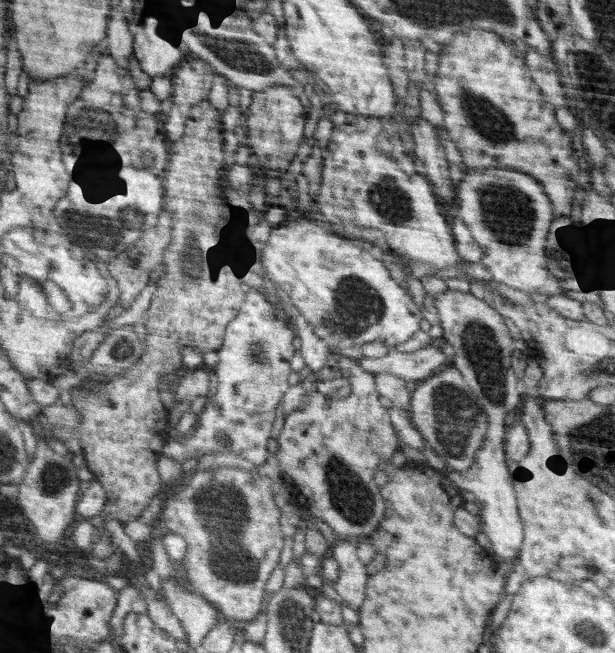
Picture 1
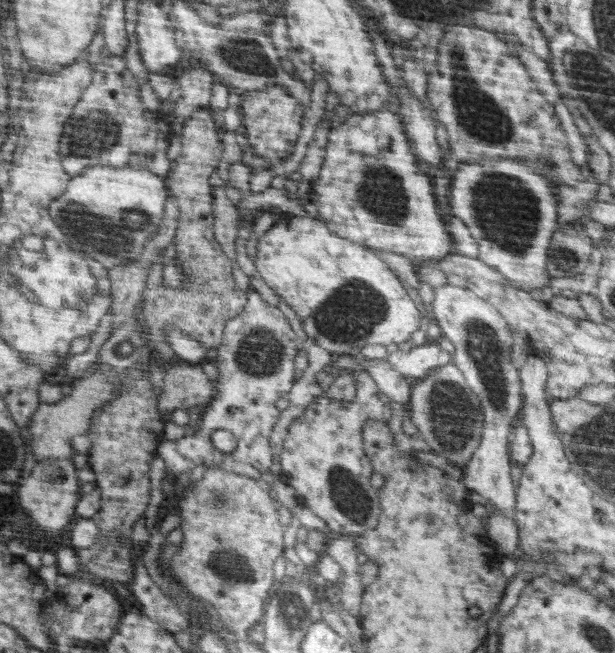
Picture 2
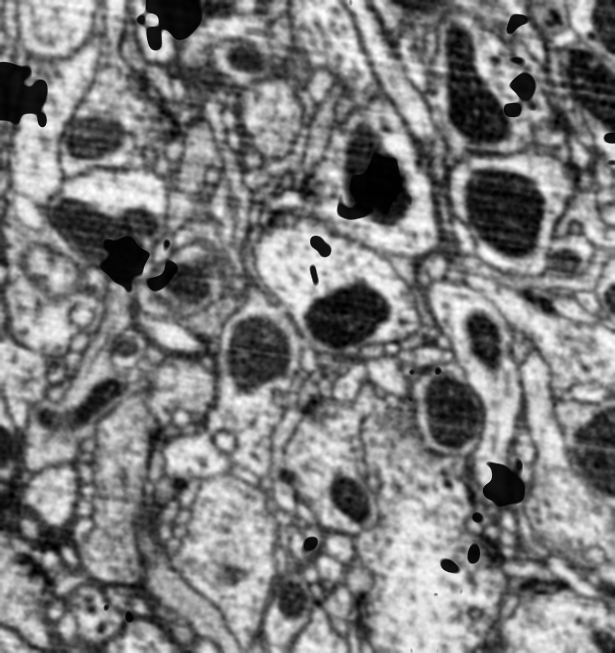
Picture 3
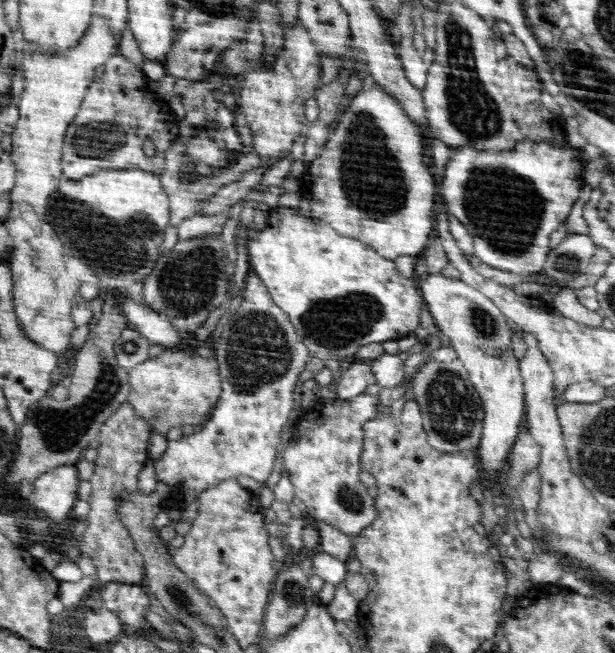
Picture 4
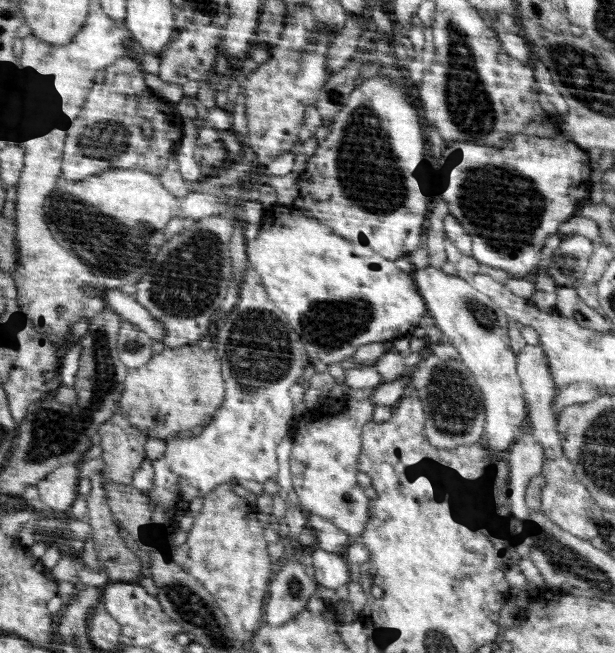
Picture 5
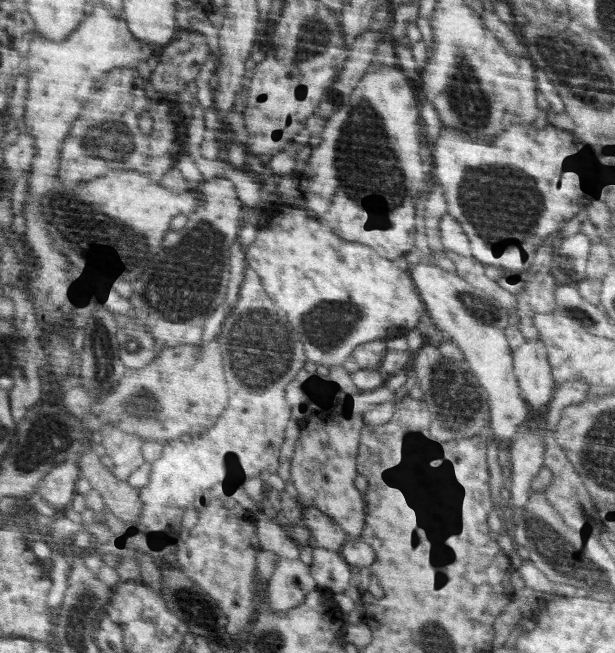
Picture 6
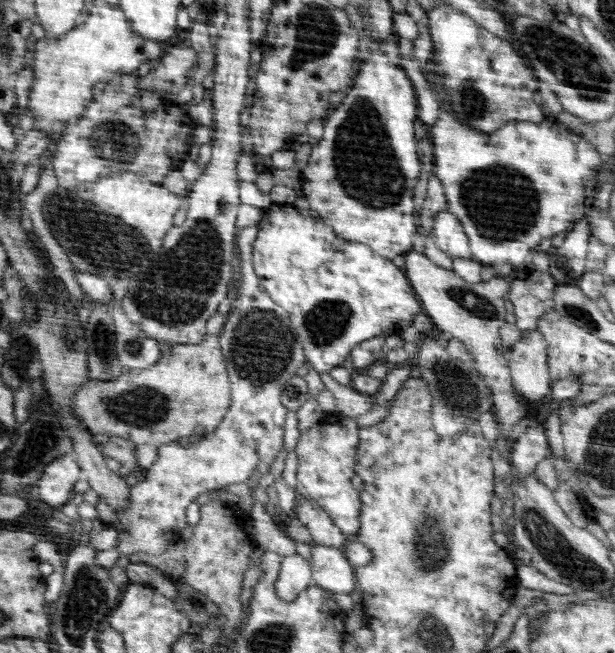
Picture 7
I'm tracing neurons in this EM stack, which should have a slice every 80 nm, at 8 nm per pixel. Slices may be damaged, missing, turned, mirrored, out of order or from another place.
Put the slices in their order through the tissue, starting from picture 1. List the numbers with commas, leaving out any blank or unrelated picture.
1, 2, 3, 4, 5, 6, 7

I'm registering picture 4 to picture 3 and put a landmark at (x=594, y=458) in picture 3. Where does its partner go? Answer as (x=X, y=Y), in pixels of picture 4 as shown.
(x=594, y=458)

